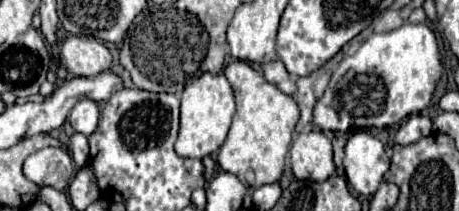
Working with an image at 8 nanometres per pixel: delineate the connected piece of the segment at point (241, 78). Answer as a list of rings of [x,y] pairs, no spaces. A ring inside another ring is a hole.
[[[231,61],[225,67],[225,77],[233,87],[237,113],[233,117],[229,135],[219,149],[217,163],[223,171],[237,175],[237,179],[253,189],[277,183],[283,175],[285,157],[291,145],[291,133],[299,119],[299,109],[293,97],[281,93],[275,85],[243,61]]]

